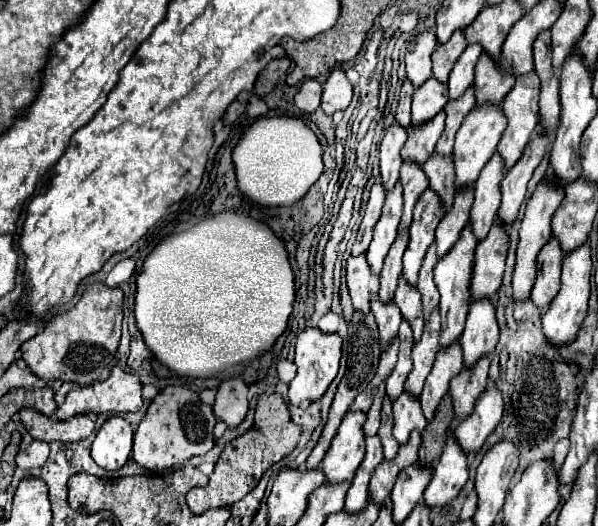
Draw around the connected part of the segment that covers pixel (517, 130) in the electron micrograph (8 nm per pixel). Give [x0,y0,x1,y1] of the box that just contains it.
[498,72,540,170]

